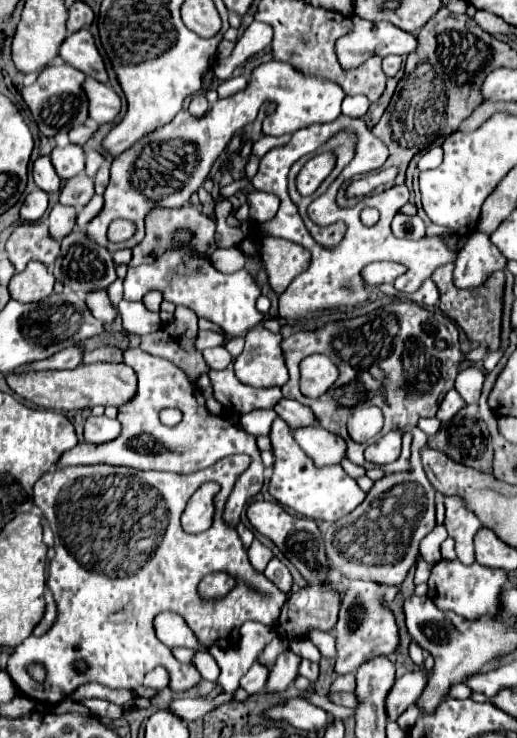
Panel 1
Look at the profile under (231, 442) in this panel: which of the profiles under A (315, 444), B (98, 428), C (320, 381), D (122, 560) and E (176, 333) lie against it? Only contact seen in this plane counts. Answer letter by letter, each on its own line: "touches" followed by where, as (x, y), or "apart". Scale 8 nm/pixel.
A: apart
B: touches (108, 440)
C: apart
D: touches (177, 473)
E: touches (168, 360)

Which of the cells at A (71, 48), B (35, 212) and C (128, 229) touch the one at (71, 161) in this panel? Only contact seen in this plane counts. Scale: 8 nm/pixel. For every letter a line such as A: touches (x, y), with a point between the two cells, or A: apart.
A: apart
B: apart
C: apart

